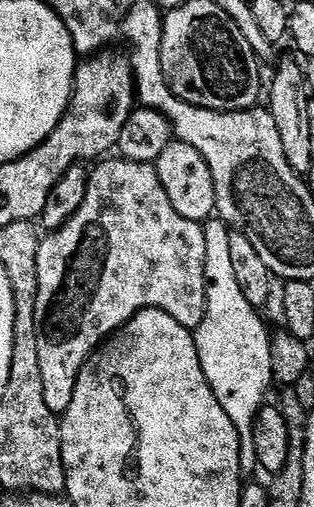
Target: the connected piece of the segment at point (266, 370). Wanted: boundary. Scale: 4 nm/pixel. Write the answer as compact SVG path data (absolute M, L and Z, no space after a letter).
M212 217L202 224L205 233L205 285L207 286L207 312L201 326L194 332L195 345L201 361L202 372L206 381L213 389L218 404L225 410L225 415L232 421L235 431L239 435L240 458L256 457L255 429L258 416L264 405L269 387L274 384L272 373L272 338L267 333L263 323L258 319L256 308L251 307L242 292L234 267L233 251L235 247L231 242L231 235L227 232L228 224L218 217Z

